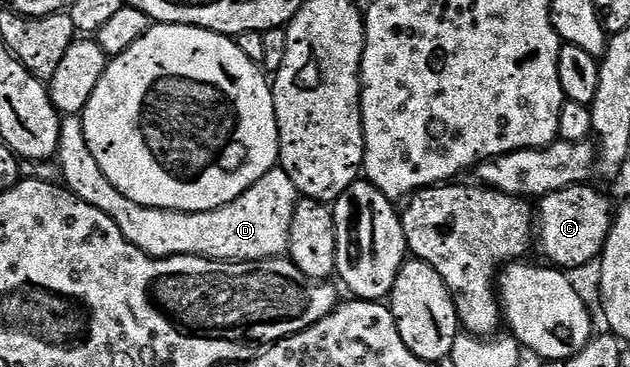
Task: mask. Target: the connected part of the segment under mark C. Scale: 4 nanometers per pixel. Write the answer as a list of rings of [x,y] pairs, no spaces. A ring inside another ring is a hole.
[[[591,185],[565,187],[553,191],[550,195],[541,196],[539,207],[536,207],[536,239],[542,246],[549,262],[558,269],[582,267],[599,258],[606,246],[606,238],[612,226],[612,207],[610,203]]]

